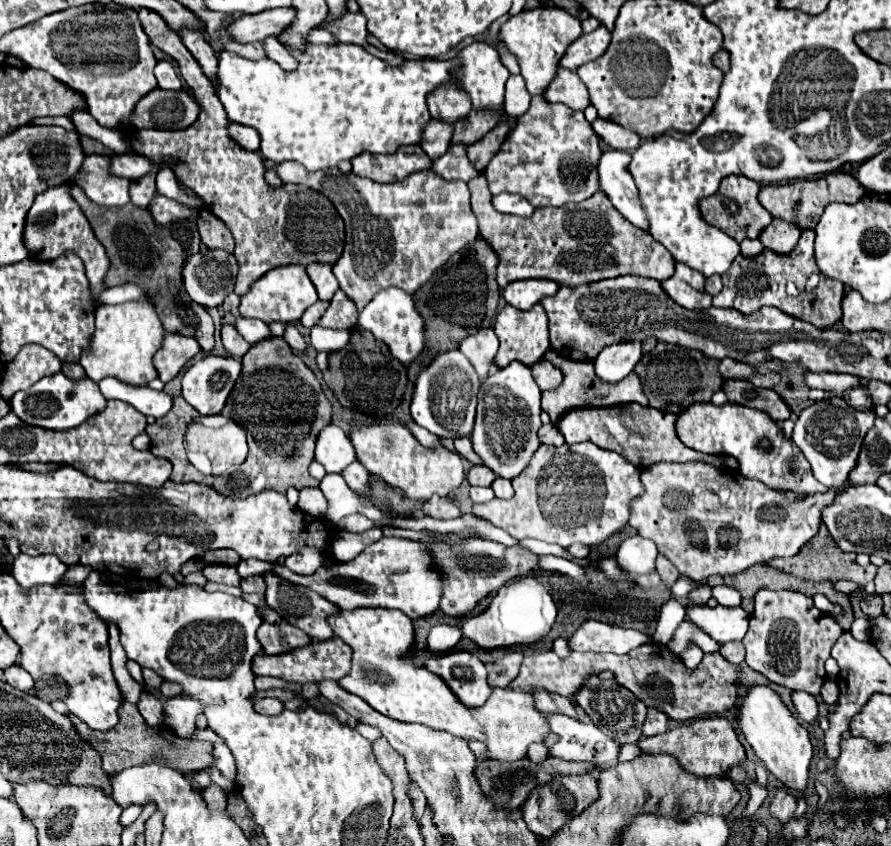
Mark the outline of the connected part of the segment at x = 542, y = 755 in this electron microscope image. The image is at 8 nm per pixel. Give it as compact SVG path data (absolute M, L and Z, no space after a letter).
M531 744L531 746L529 746L529 754L527 754L527 756L531 756L531 760L533 760L533 762L543 762L543 760L547 760L549 750L547 750L547 746L545 746L545 744Z

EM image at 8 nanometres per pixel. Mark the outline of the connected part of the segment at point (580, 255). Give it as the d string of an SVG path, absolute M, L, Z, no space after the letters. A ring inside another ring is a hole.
M485 176L469 180L467 186L471 192L471 208L477 218L479 235L493 246L499 256L497 284L501 288L505 288L509 280L513 282L523 278L547 278L557 284L577 286L623 274L637 274L663 282L675 272L675 260L669 250L665 250L663 244L657 244L653 236L647 236L647 232L629 224L613 208L613 204L609 204L609 198L603 192L597 192L579 204L537 208L535 222L533 218L519 218L495 210ZM509 268L515 274L511 274L511 278L501 278L501 270Z

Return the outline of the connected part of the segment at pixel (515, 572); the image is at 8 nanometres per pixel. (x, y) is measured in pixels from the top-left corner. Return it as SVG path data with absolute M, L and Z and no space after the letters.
M429 532L425 534L429 536L429 542L425 542L425 546L429 546L433 554L433 562L439 566L439 572L445 576L441 610L447 616L465 616L477 606L481 598L497 594L497 590L503 584L511 582L513 578L525 578L533 570L539 570L539 556L523 546L507 548L503 544L483 538L469 538L461 544L445 544L445 542L437 542L437 534L429 534Z

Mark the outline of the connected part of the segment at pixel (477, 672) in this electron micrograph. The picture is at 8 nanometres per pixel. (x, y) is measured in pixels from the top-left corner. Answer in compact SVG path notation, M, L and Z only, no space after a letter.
M437 654L425 662L425 668L435 676L441 676L451 692L467 708L479 708L491 696L491 688L487 684L487 668L475 654Z

